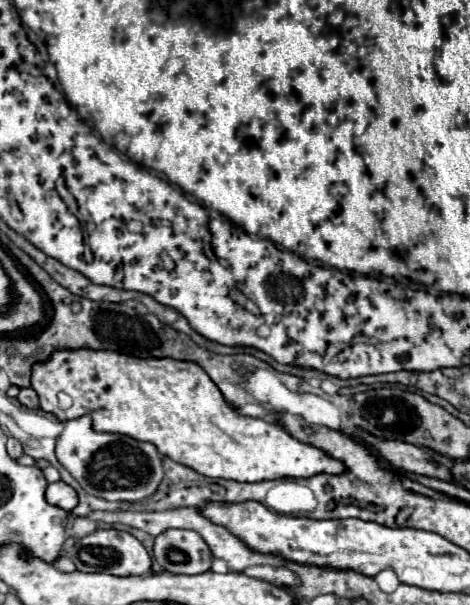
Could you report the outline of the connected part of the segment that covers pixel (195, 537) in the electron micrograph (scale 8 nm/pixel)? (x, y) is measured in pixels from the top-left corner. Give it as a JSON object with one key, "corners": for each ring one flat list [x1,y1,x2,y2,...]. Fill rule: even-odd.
{"corners":[[172,528,156,536,154,558,170,574,202,574,210,568,212,552,200,534]]}

